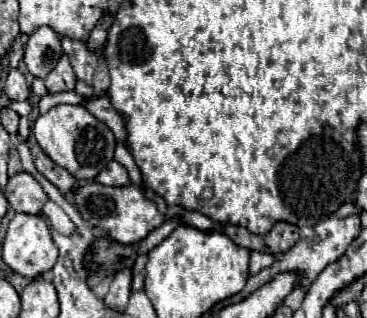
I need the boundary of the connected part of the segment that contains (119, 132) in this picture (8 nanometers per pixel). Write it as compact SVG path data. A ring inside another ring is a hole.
M107 96L87 100L87 102L85 102L85 108L87 108L97 120L103 120L103 124L107 124L107 126L111 128L111 132L113 132L115 138L117 138L117 142L121 142L121 144L127 146L125 122L123 122L121 114L111 106L111 102L109 102Z

